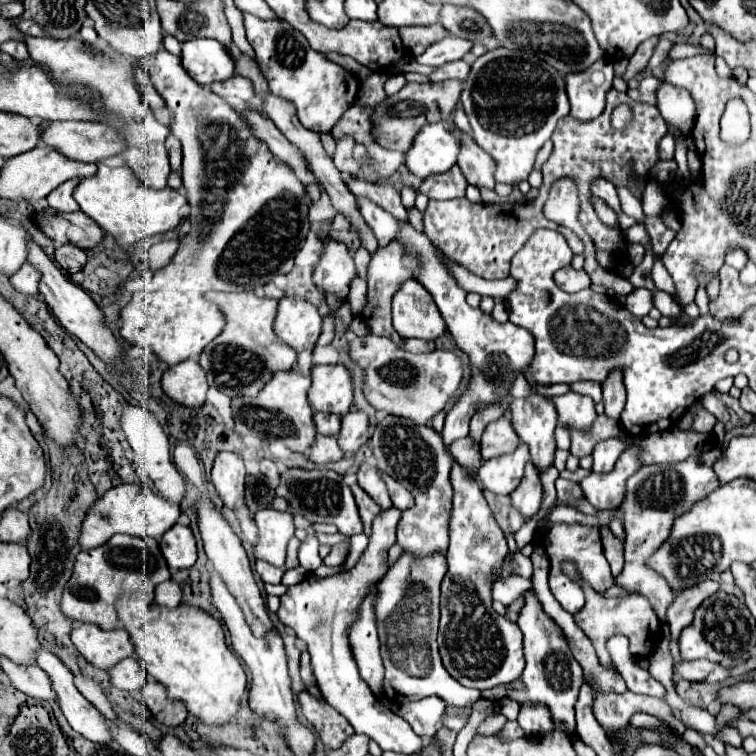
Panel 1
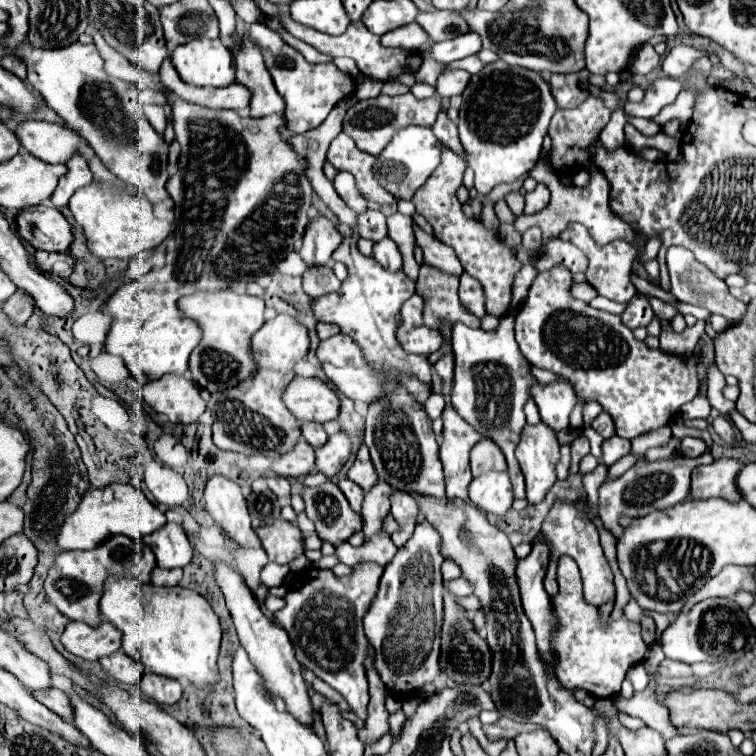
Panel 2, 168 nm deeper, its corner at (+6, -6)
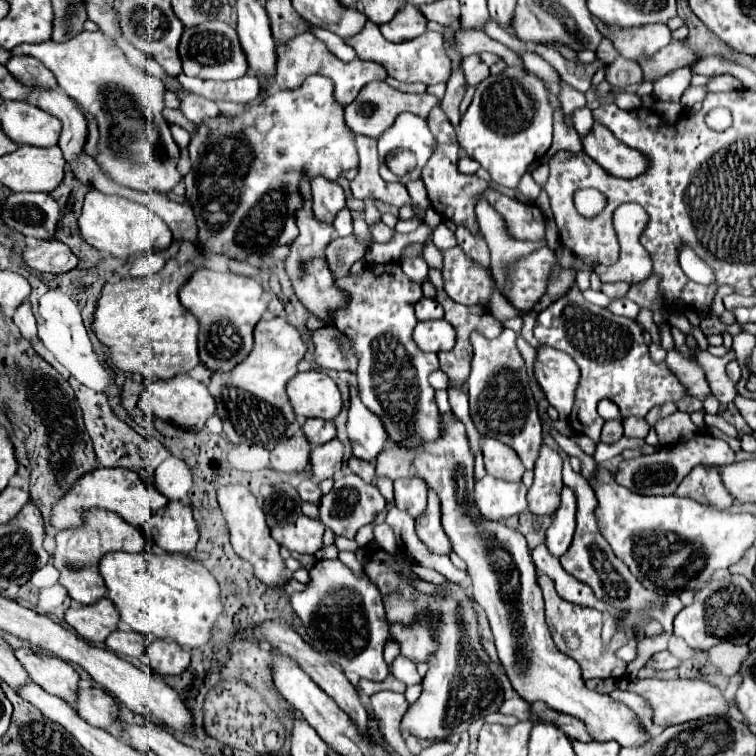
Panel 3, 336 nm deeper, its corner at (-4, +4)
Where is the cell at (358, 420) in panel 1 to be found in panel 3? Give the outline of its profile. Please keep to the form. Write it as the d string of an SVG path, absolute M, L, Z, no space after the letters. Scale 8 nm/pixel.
M334 438L322 446L316 446L310 454L310 462L312 462L312 476L316 482L334 478L334 474L342 468L344 462L344 444L338 438Z

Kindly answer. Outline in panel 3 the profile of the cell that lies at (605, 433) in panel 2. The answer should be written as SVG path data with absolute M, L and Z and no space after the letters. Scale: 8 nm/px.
M606 420L602 428L602 442L618 442L622 438L622 422L620 420Z

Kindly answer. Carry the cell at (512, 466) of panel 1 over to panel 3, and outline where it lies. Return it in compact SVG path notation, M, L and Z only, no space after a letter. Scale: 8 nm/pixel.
M486 474L476 482L474 502L480 514L488 520L506 520L528 508L526 486Z

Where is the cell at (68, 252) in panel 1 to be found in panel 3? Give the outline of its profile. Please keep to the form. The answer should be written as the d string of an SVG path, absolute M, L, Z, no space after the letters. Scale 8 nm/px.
M44 240L38 248L26 248L24 260L30 268L46 274L62 274L78 264L72 250L58 240Z

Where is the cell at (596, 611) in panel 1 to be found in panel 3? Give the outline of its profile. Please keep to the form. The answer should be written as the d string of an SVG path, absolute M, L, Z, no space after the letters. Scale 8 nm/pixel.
M546 574L538 576L538 584L544 592L544 602L546 602L546 624L550 628L550 634L558 646L560 652L564 652L566 656L574 658L580 664L582 670L582 678L590 680L590 678L622 678L626 674L626 662L620 660L616 656L616 650L626 646L630 636L626 634L626 630L618 628L610 640L610 644L606 644L600 636L602 632L602 614L594 608L584 608L572 602L566 602L558 596L558 592L554 590L554 580L550 580Z

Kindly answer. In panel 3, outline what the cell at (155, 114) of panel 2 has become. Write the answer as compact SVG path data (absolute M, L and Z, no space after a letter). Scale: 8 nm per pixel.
M170 124L170 130L172 130L172 136L174 136L174 140L178 142L178 146L184 150L184 148L188 146L188 142L190 142L190 134L188 134L184 128L176 126L176 124Z

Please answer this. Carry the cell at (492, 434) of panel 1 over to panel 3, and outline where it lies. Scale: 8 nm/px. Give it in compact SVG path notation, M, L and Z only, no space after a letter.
M486 438L482 444L482 454L484 454L484 466L486 466L488 474L492 474L496 478L512 480L512 482L522 480L524 466L522 466L518 454L504 442Z

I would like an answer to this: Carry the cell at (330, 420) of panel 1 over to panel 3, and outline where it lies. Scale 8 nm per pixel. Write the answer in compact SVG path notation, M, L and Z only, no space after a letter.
M306 418L302 424L302 430L306 438L310 440L312 446L326 444L336 436L336 426L332 420L322 420L322 418Z

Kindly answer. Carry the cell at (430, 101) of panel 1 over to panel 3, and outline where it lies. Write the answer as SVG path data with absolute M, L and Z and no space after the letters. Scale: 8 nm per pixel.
M372 82L372 84L364 86L364 90L358 94L358 98L352 104L348 104L344 108L344 120L346 120L346 126L354 134L380 138L380 134L386 132L386 128L390 128L394 124L398 114L412 112L416 116L428 118L428 114L434 106L438 106L438 98L428 94L428 92L424 92L424 94L406 94L406 92L400 92L392 86L388 86L386 82Z

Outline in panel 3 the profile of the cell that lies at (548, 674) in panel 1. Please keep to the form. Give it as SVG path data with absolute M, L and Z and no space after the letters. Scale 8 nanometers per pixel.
M564 488L562 490L562 502L560 502L558 510L554 512L552 524L546 530L546 548L556 558L560 558L570 548L574 524L576 524L574 514L576 514L574 494L568 488Z

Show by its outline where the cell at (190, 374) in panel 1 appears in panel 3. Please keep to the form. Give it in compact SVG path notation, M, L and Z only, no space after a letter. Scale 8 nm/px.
M176 374L174 378L168 378L168 380L156 380L156 382L150 382L150 380L144 380L144 389L150 392L150 402L140 403L138 402L138 408L146 408L148 412L154 412L154 417L162 418L162 420L168 420L168 422L174 422L182 428L192 428L192 430L200 430L204 426L204 422L214 414L216 406L214 406L214 398L210 396L206 384L194 380L190 374Z

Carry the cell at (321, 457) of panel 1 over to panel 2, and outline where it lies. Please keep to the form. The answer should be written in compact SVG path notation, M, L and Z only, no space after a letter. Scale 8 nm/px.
M300 438L290 452L282 454L280 460L270 466L270 470L284 478L302 478L314 470L314 460L314 448Z

